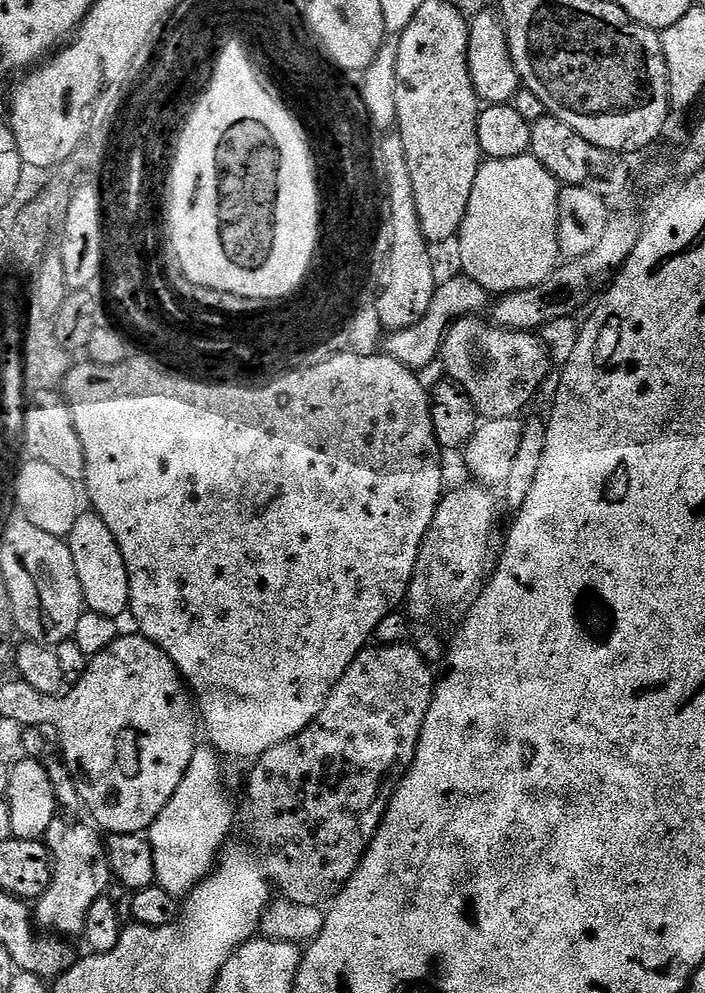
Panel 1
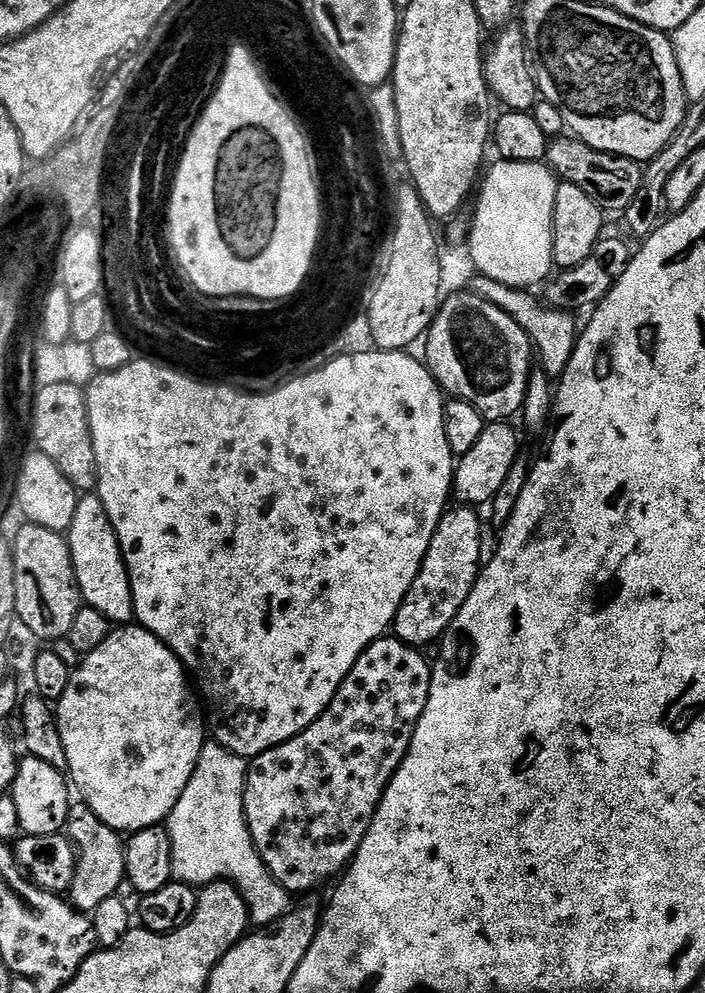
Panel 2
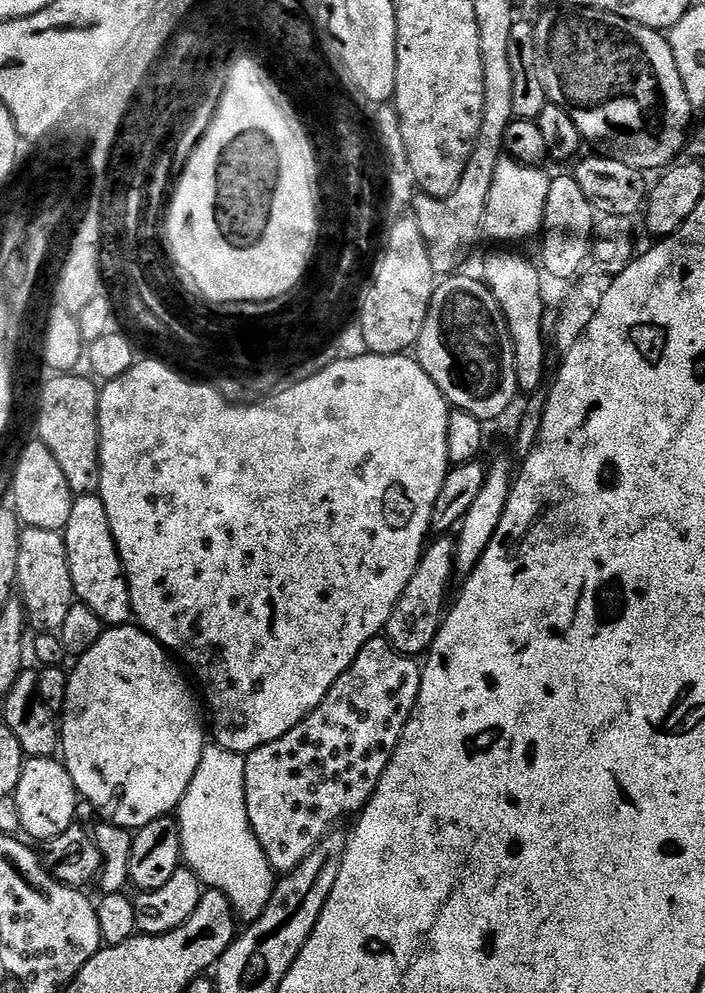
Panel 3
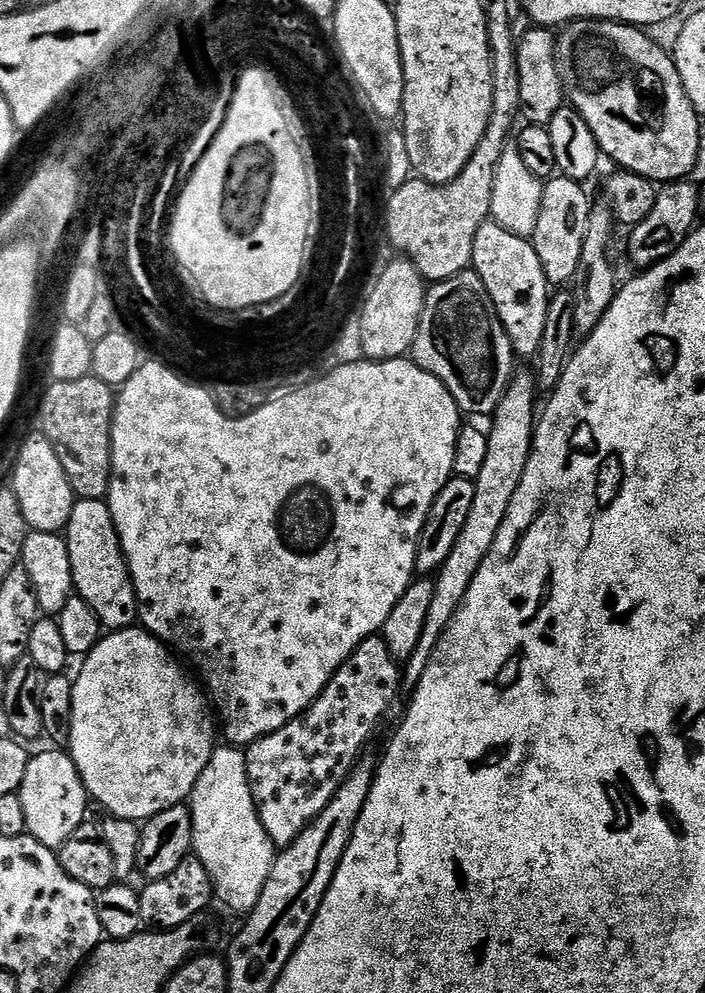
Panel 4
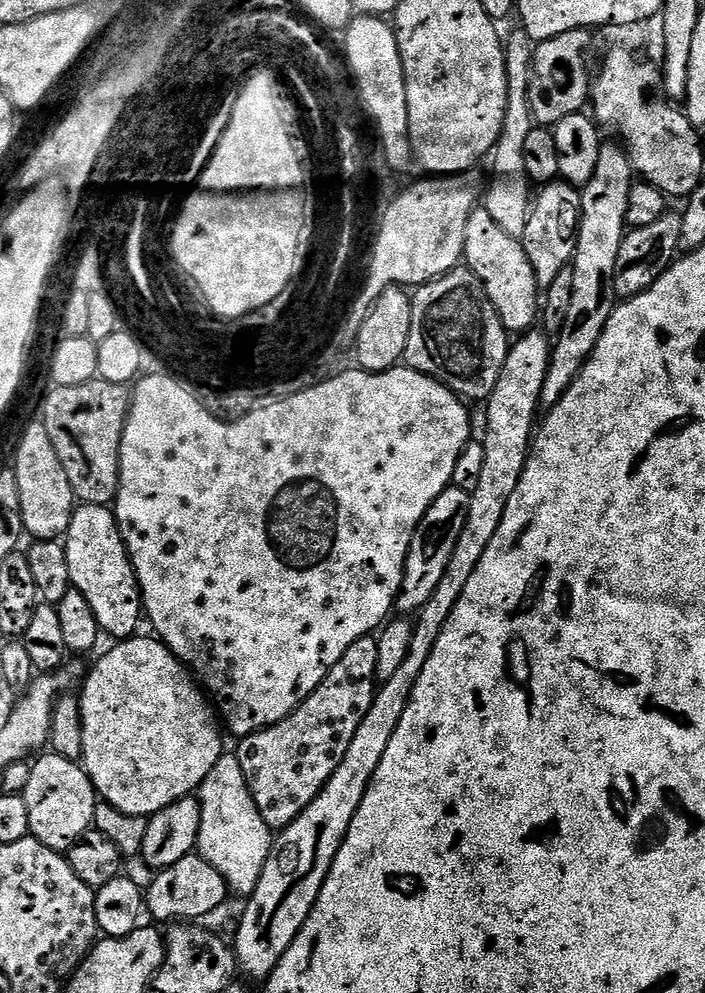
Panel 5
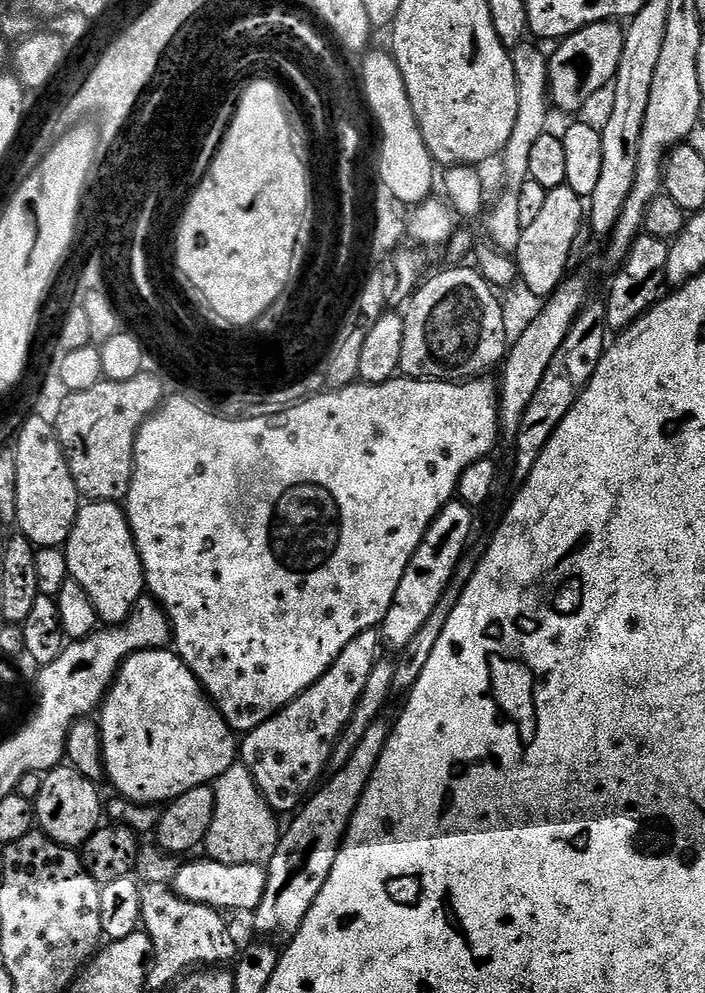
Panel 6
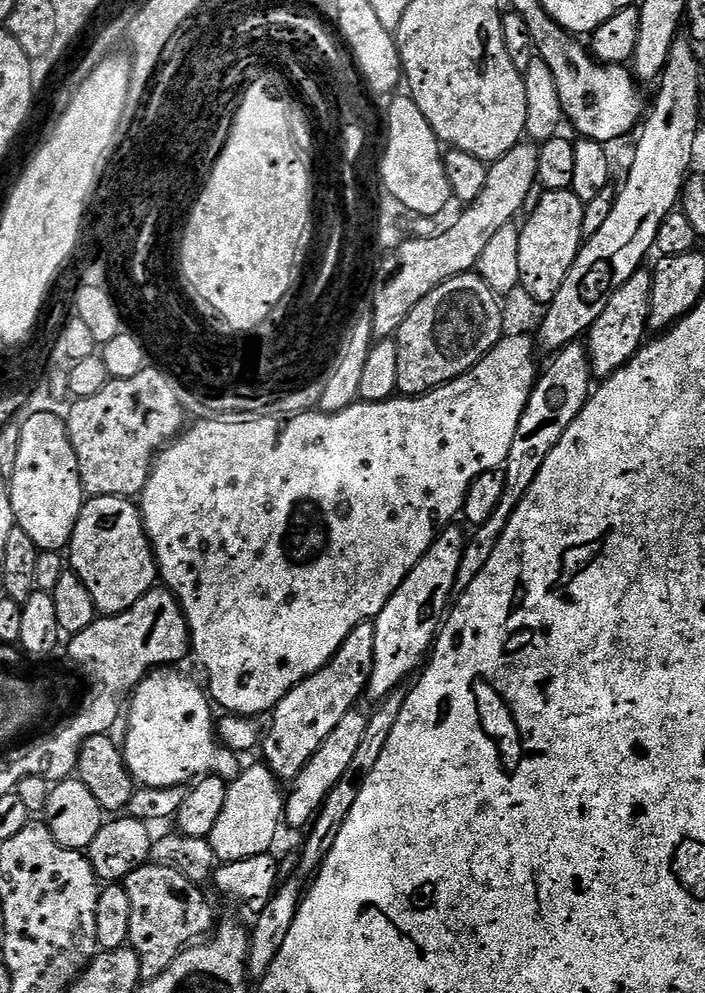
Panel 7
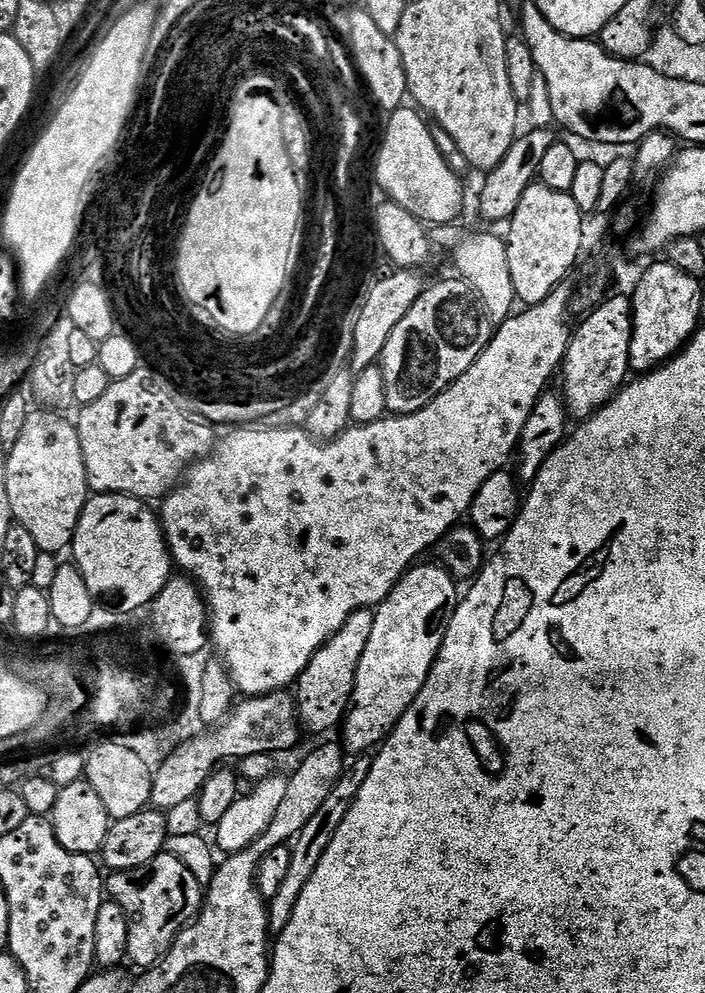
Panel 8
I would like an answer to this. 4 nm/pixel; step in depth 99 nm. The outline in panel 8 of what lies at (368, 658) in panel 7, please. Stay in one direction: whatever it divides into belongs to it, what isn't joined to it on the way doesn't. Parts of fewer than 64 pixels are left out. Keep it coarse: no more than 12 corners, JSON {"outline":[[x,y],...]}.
{"outline":[[363,608],[294,685],[300,723],[341,727],[374,630]]}

